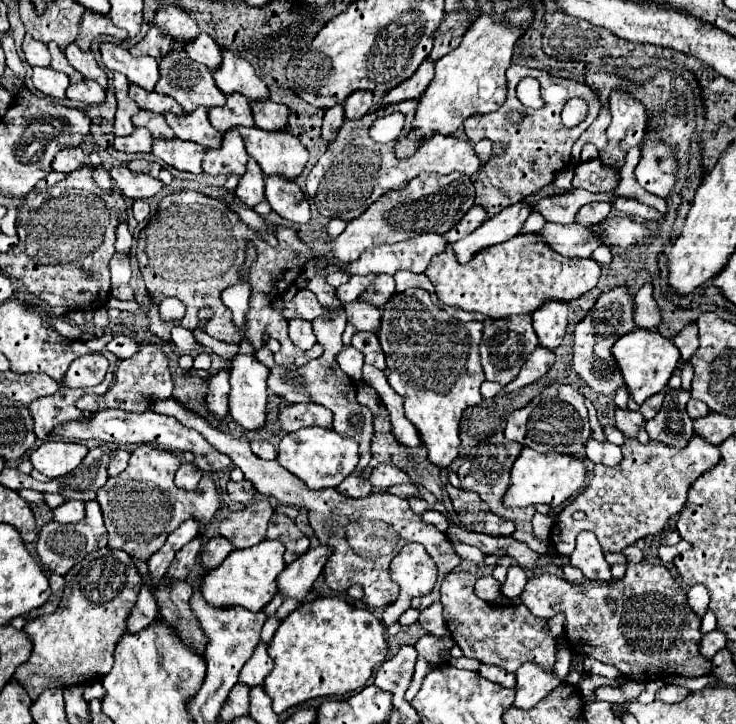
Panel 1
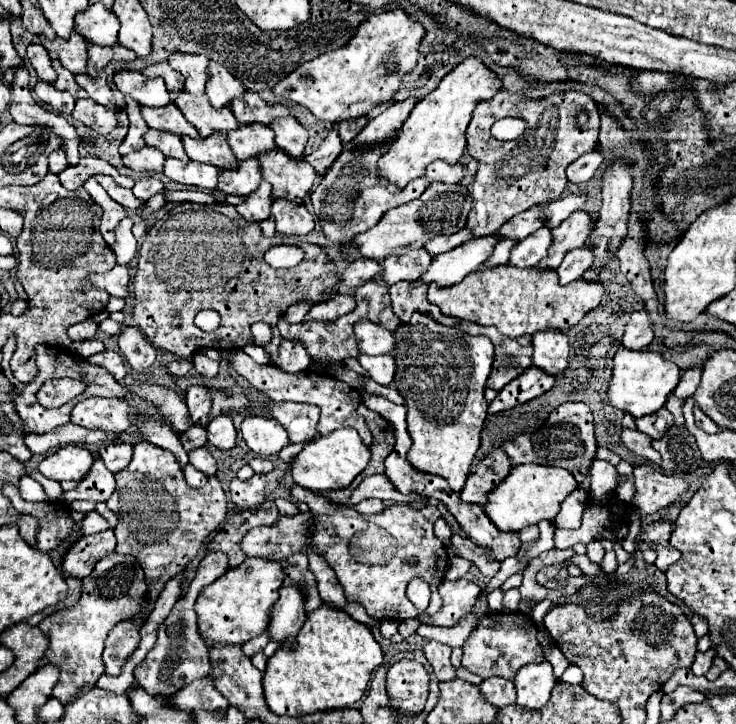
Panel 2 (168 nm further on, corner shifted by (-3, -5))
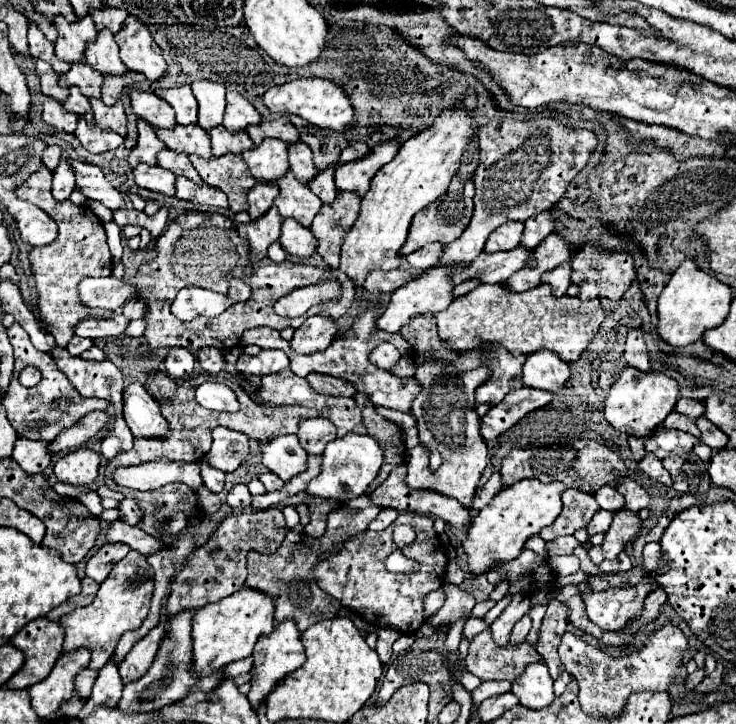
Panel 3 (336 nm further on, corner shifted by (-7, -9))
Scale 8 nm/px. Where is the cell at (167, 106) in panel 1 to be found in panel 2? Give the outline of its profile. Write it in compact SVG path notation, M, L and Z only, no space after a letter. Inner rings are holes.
M170 103L160 109L148 109L142 105L142 117L152 129L160 131L172 131L178 135L188 135L188 137L198 137L198 131L194 125L188 125L186 117L180 113L180 109Z

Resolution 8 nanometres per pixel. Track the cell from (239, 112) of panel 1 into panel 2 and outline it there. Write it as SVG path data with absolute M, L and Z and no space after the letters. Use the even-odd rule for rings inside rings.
M238 125L226 135L230 149L240 161L274 149L274 133L268 125Z

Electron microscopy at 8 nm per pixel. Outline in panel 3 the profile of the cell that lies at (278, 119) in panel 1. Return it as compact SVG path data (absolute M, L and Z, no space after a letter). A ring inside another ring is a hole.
M302 141L290 145L290 171L304 185L308 185L318 175L318 169L316 169L316 165L312 161L312 151Z

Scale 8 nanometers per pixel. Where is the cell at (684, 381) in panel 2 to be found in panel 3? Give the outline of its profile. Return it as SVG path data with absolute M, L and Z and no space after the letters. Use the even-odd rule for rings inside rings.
M680 397L678 403L676 403L676 409L674 409L674 411L682 413L682 415L686 415L686 417L690 417L690 419L698 419L698 417L704 415L704 405L698 403L698 401L692 401L692 399L684 399L684 397Z

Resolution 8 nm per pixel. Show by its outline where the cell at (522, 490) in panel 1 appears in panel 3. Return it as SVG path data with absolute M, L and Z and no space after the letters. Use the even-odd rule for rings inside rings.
M522 479L518 483L514 483L512 487L506 487L502 489L476 517L474 517L474 523L470 525L466 537L462 539L462 549L464 553L468 555L468 569L472 575L482 575L482 573L488 573L490 569L502 565L502 563L508 563L512 559L516 559L524 547L524 543L532 537L532 535L538 535L546 525L552 525L552 521L560 515L562 511L562 497L560 493L566 489L564 483L560 481L554 481L554 483L540 483L538 479Z

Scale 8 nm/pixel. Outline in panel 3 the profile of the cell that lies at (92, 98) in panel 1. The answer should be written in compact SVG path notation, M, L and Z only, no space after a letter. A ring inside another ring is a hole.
M80 117L80 121L78 121L76 137L78 137L80 145L90 153L106 153L124 143L124 139L120 135L110 133L110 131L100 131L96 125L88 125L84 117Z

